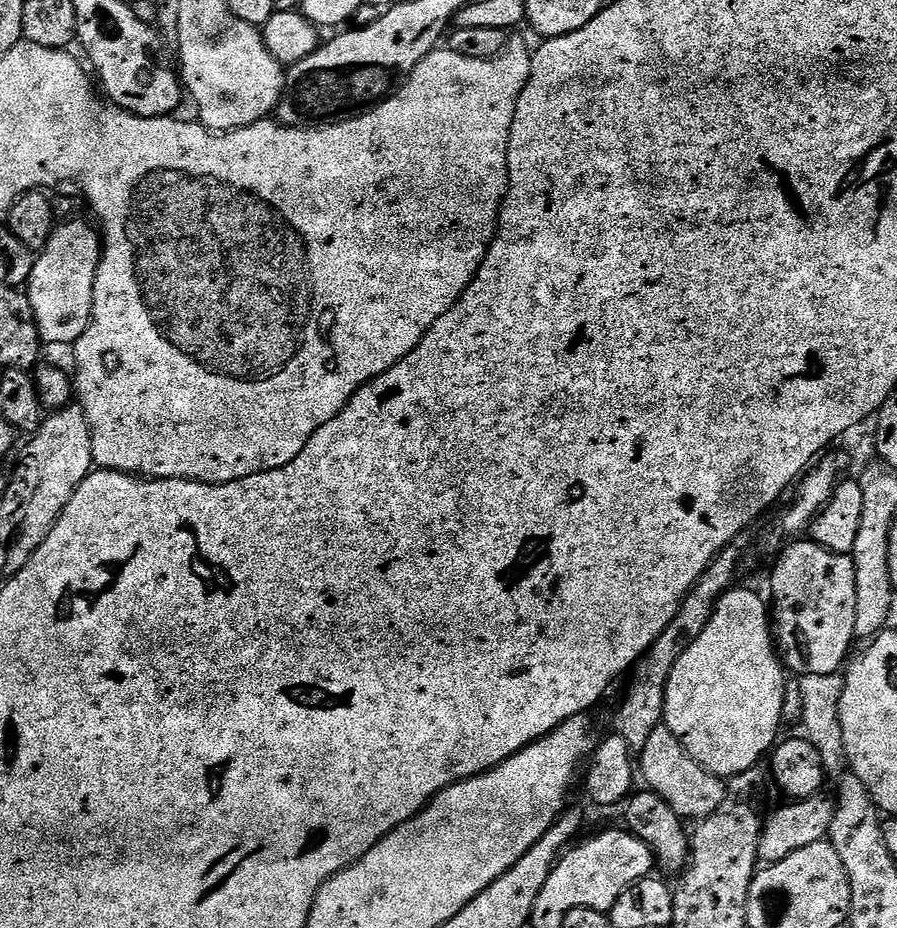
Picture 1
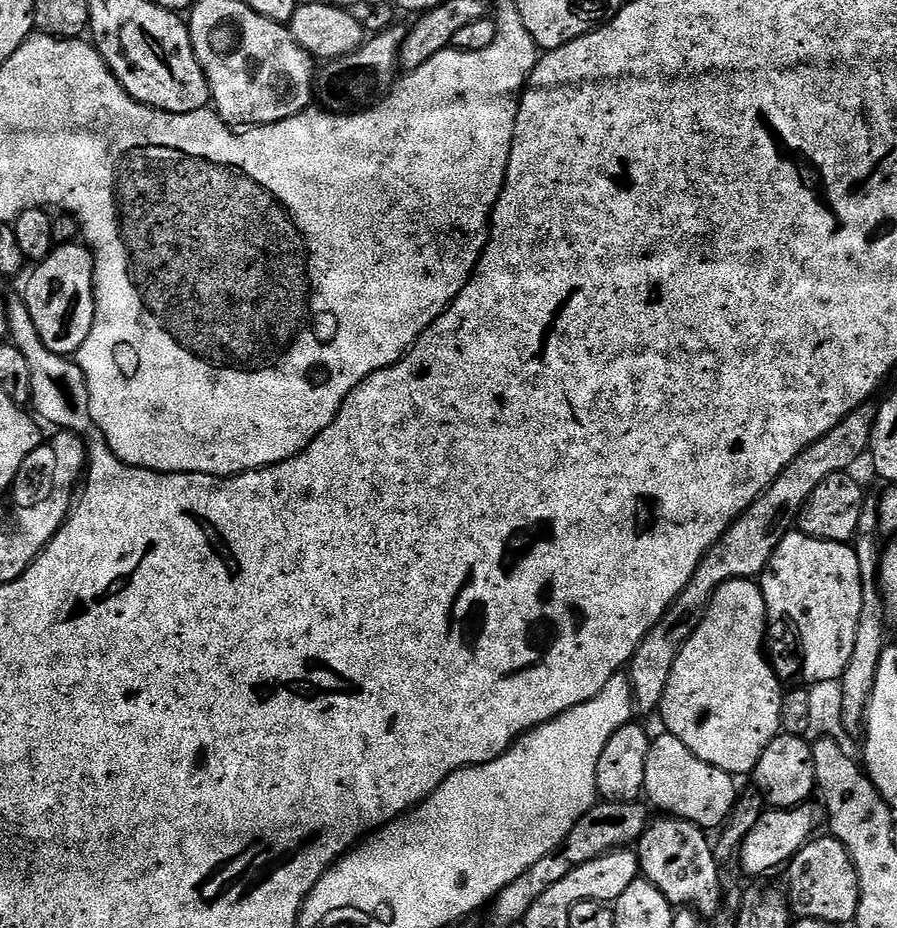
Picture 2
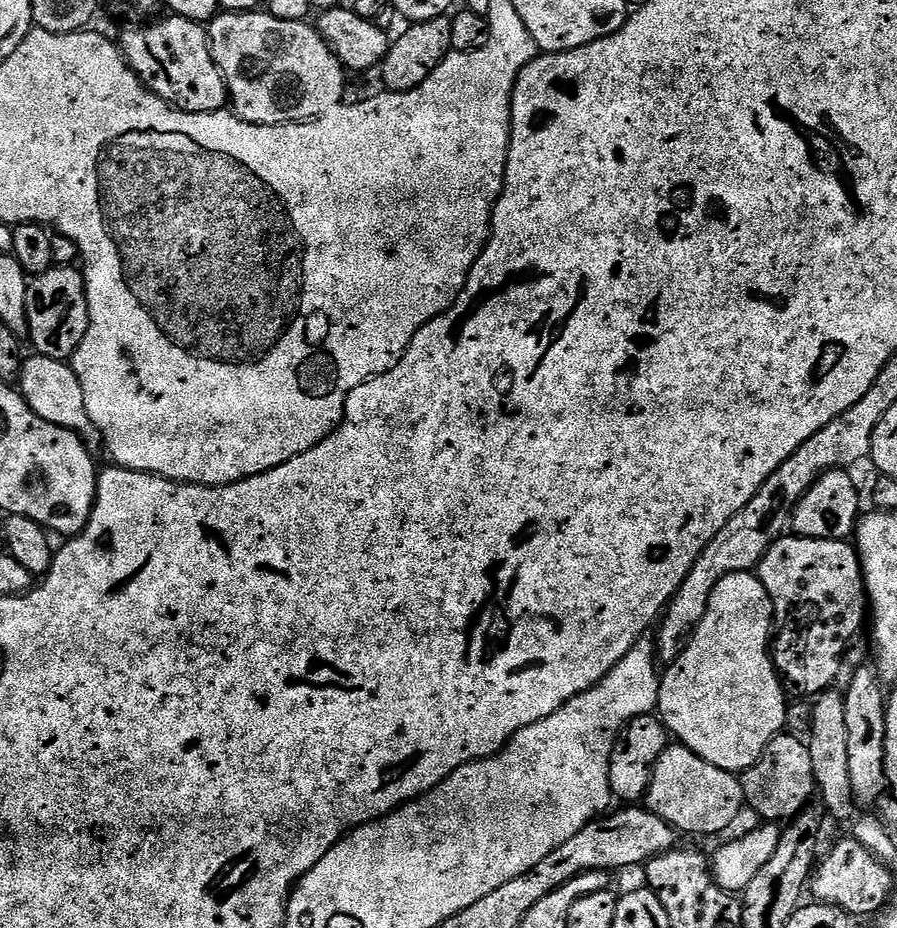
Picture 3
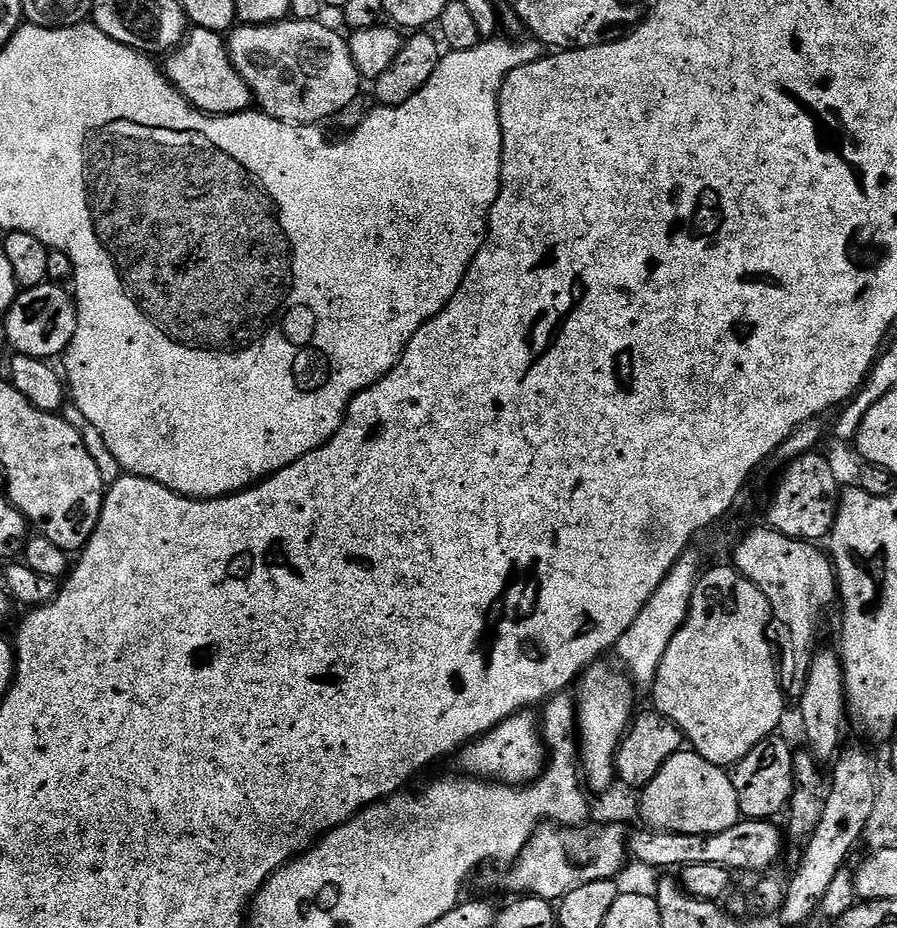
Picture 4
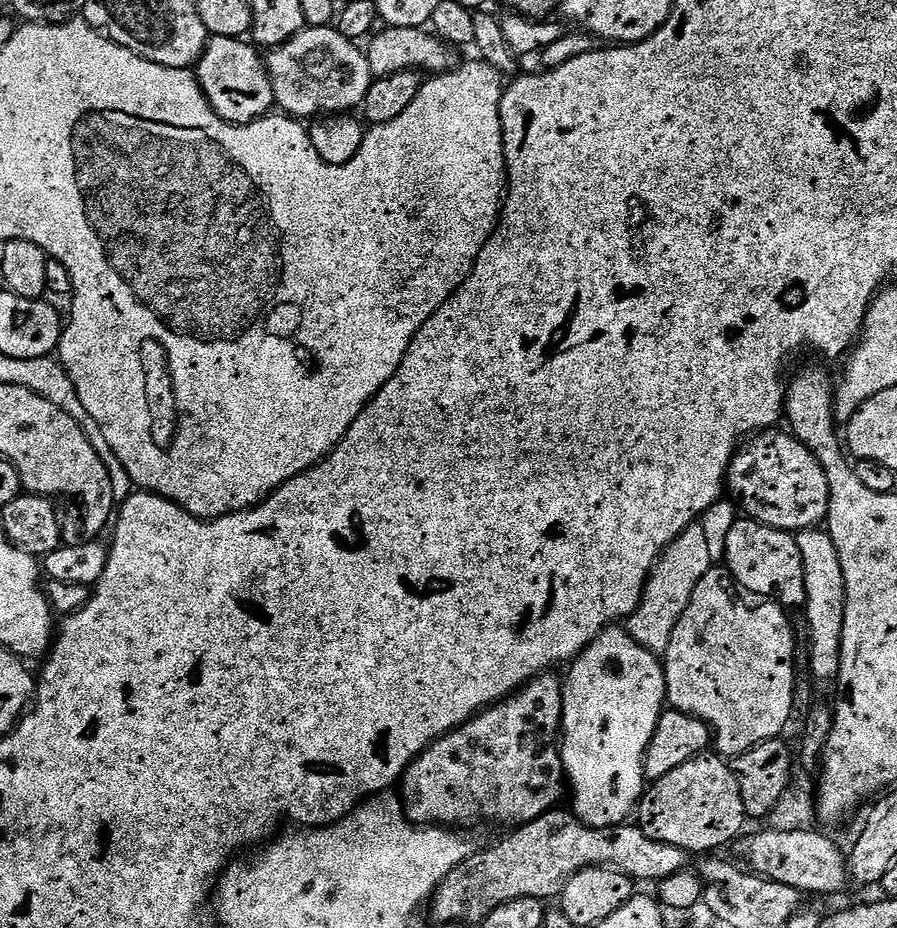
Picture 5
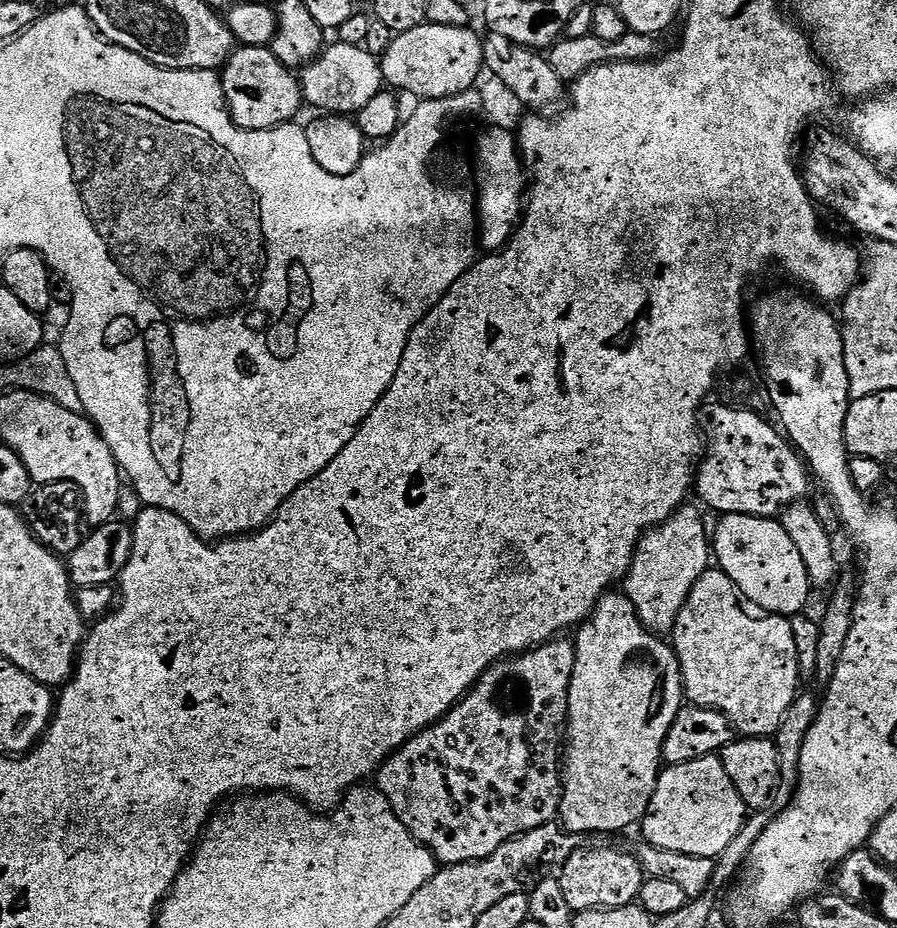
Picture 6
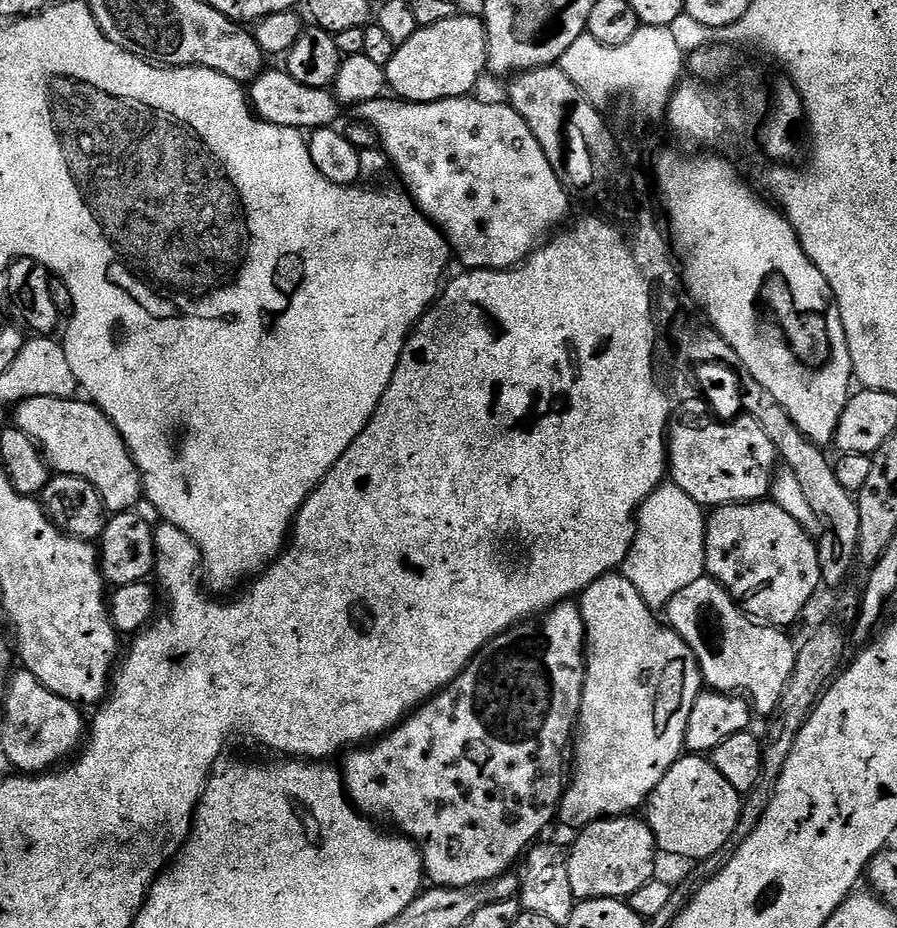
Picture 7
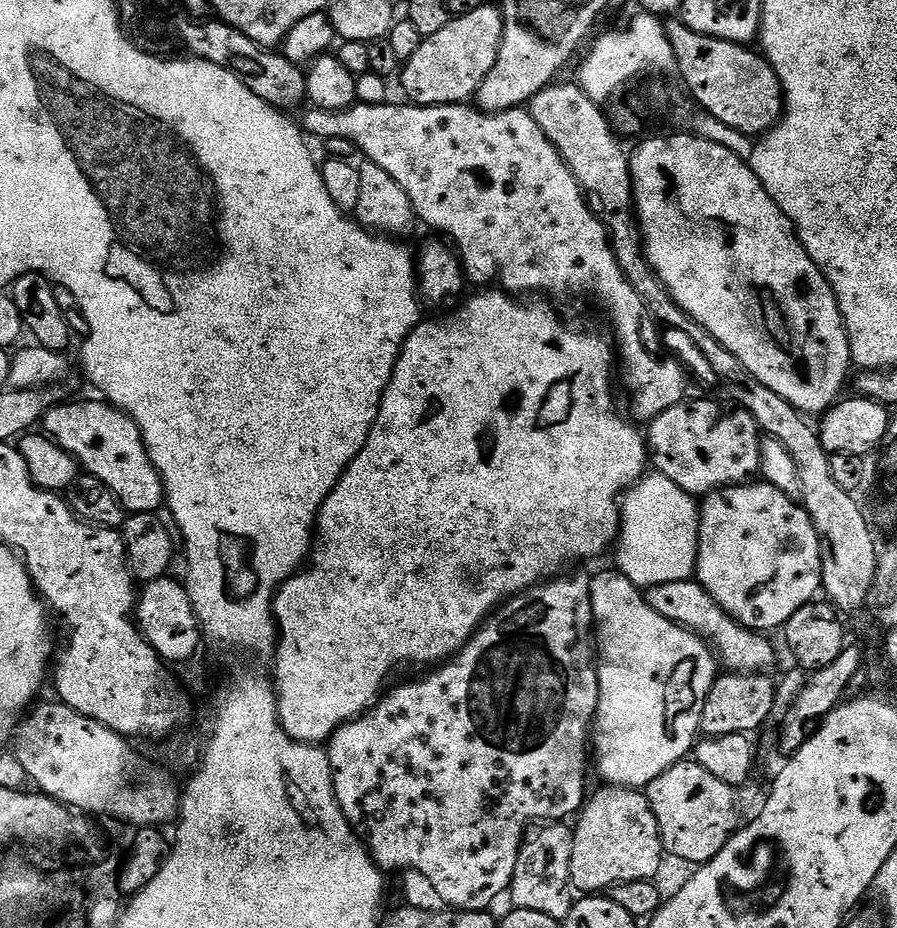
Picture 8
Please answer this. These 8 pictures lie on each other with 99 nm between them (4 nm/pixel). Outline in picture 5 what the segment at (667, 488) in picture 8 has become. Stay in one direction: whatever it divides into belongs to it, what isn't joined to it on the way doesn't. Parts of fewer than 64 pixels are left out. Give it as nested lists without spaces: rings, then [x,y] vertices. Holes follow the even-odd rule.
[[[700,522],[691,524],[664,549],[652,567],[652,575],[644,584],[640,607],[635,608],[626,621],[628,633],[646,650],[663,654],[668,649],[670,634],[674,634],[674,626],[678,626],[678,618],[682,618],[694,594],[694,586],[698,586],[698,582],[702,582],[702,578],[714,567],[712,544],[708,541],[708,532],[702,525]]]

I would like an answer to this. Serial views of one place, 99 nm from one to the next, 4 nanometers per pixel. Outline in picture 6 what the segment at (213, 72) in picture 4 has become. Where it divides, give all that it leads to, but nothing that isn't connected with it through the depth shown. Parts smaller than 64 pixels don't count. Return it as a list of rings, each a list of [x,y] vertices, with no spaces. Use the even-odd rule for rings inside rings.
[[[237,47],[219,73],[220,89],[224,91],[224,100],[232,123],[247,132],[270,130],[283,124],[291,124],[302,109],[302,93],[299,79],[274,58],[271,47]]]

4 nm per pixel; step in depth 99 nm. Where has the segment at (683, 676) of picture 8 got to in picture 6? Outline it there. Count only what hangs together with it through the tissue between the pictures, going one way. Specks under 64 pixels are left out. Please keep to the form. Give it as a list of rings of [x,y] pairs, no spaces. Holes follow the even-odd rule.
[[[612,590],[601,596],[592,615],[579,625],[574,636],[576,657],[574,658],[574,674],[570,678],[570,694],[568,695],[568,718],[566,721],[566,747],[562,752],[562,787],[560,790],[559,823],[565,832],[624,832],[631,824],[639,825],[644,819],[646,810],[650,806],[650,798],[656,789],[656,779],[662,771],[662,757],[666,734],[670,734],[670,726],[674,726],[674,718],[681,708],[685,707],[684,679],[680,663],[676,657],[676,649],[667,639],[661,638],[657,633],[648,631],[640,623],[634,606],[628,601],[627,595]]]

